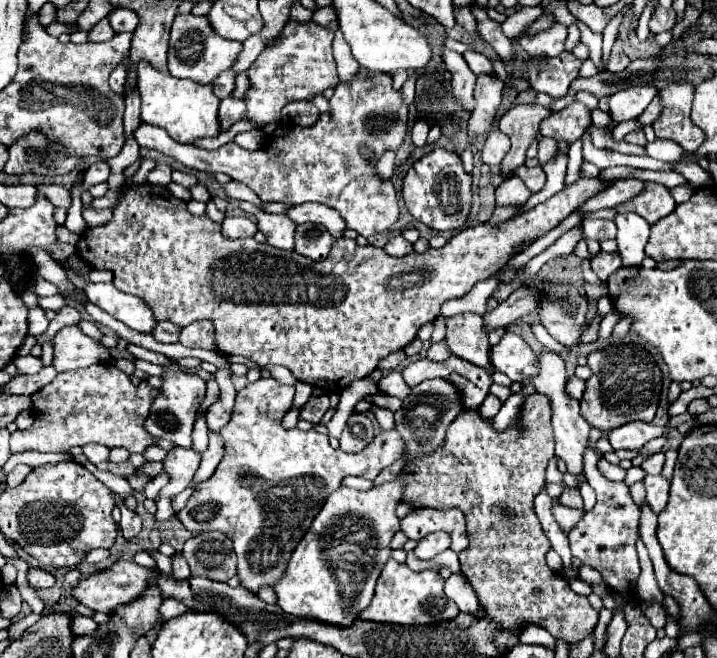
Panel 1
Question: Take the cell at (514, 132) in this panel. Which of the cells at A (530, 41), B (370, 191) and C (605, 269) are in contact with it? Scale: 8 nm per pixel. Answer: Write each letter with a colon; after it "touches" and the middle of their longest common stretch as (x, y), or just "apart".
A: apart
B: apart
C: apart

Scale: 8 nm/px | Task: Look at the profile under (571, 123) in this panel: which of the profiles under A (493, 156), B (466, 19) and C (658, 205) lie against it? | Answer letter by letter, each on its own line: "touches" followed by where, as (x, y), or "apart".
A: apart
B: apart
C: apart

